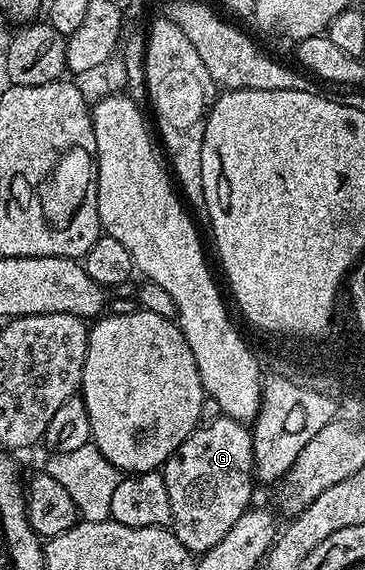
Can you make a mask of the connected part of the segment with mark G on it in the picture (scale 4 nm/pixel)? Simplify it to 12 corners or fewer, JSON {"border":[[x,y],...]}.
{"border":[[197,426],[162,468],[170,530],[218,545],[251,504],[252,432]]}

